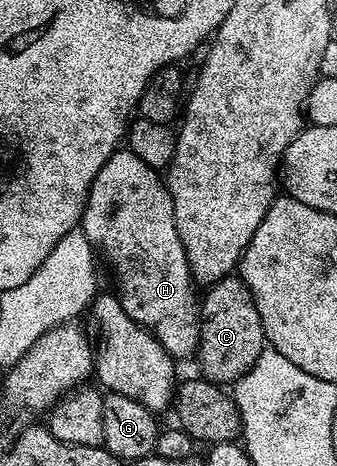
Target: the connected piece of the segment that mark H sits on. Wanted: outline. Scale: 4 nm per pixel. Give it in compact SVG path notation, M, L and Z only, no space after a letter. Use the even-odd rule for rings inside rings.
M126 147L116 149L115 154L105 163L105 167L97 171L97 179L93 179L89 187L81 228L91 246L102 256L103 253L107 256L107 261L115 272L116 287L114 288L117 290L121 307L125 307L125 315L129 315L129 319L133 319L143 328L150 329L170 357L194 358L199 348L201 301L197 293L195 297L197 282L191 276L189 259L181 243L181 235L177 235L173 199L171 192L167 190L164 174L149 167L149 163L145 163L142 159L137 159L137 155L133 155L130 149Z

